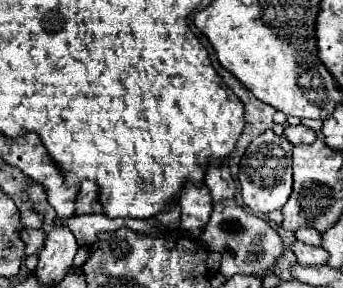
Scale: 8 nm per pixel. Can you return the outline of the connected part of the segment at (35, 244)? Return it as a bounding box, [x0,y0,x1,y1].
[21,228,45,254]

